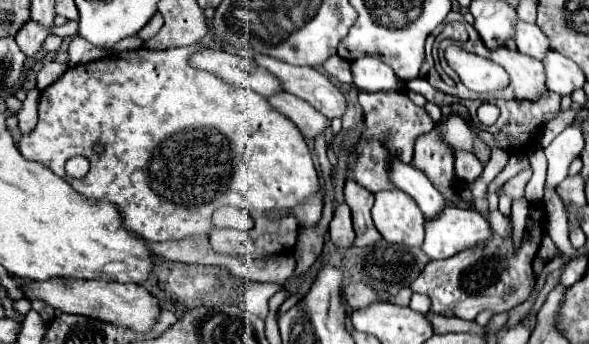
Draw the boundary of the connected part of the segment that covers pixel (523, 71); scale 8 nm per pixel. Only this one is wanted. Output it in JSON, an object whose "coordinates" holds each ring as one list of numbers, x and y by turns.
{"coordinates":[[467,25,467,31,469,31,469,43,467,43,469,51,499,63,511,75,511,85,505,91,499,91,499,99,537,101,541,95,549,91,545,85,545,67,541,61,525,57,523,53,513,49,497,49,495,53,491,53,483,45,483,41,479,41,479,35,471,25]]}

